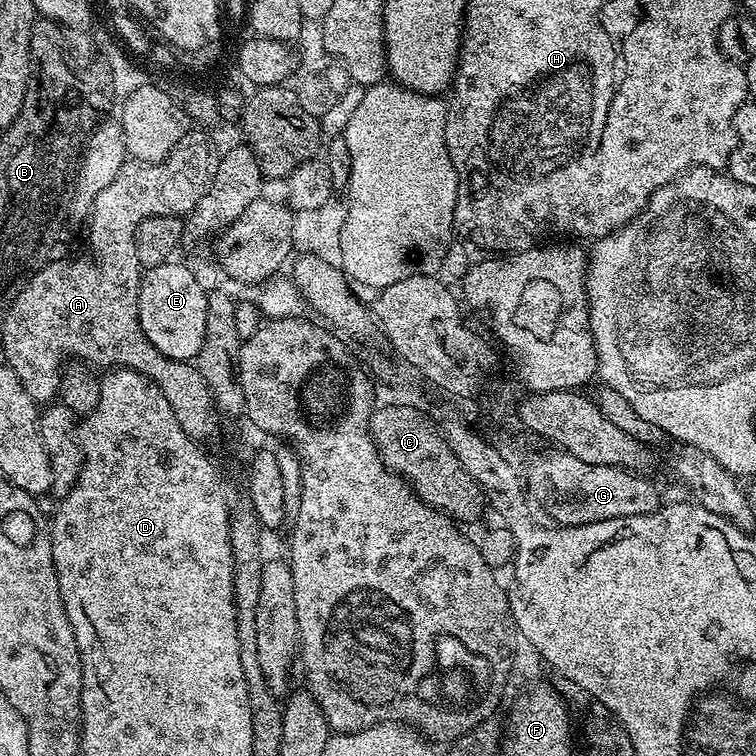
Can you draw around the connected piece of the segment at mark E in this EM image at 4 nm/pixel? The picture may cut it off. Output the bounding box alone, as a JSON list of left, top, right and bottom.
[138,264,208,361]

